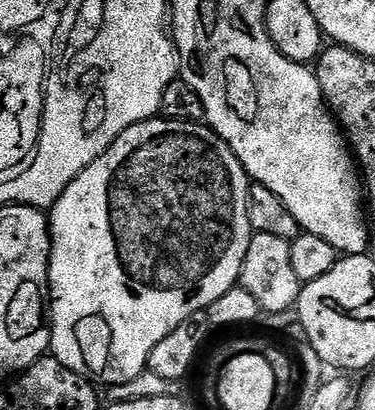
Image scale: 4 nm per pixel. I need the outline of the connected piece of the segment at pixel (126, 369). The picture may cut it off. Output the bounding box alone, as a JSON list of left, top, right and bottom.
[48,118,253,386]

